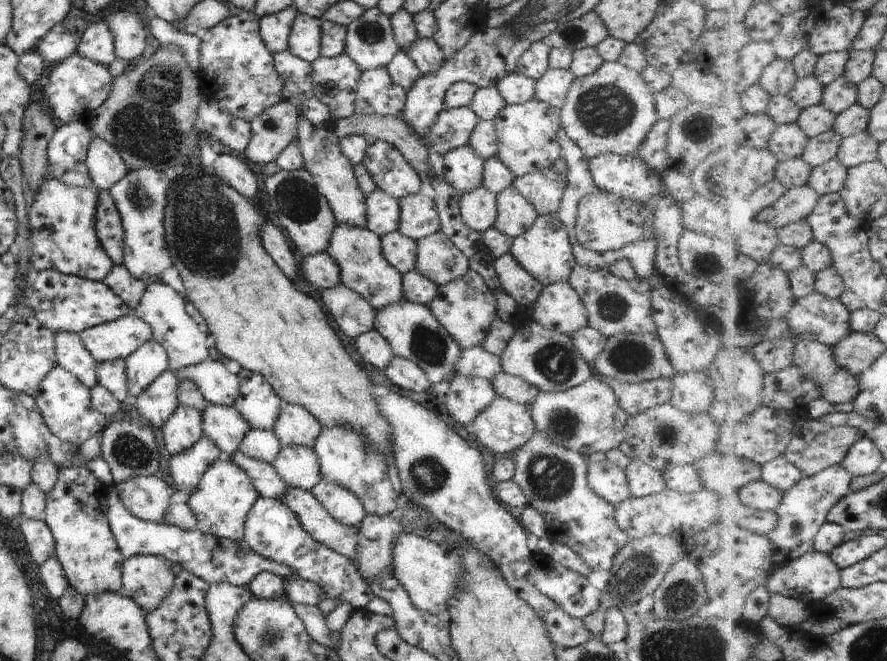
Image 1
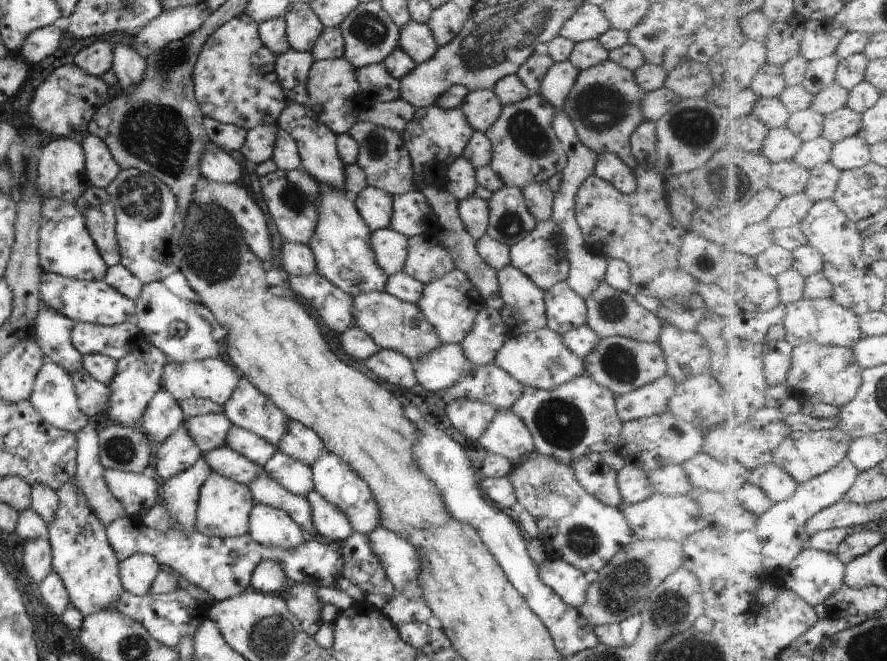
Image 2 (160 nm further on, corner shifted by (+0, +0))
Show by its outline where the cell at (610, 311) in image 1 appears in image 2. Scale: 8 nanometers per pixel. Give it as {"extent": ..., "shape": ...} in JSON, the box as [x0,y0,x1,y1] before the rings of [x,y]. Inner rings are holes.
{"extent":[584,282,662,343],"shape":[[[604,282],[584,302],[584,325],[590,328],[598,339],[605,337],[623,337],[640,343],[656,343],[662,329],[659,316],[639,306],[631,293],[622,293],[606,285]]]}

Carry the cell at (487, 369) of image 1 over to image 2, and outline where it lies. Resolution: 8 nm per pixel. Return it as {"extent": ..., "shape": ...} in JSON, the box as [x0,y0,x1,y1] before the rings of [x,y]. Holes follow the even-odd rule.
{"extent":[409,343,476,393],"shape":[[[439,343],[438,347],[409,360],[417,384],[427,392],[434,393],[447,388],[476,367],[461,354],[458,344]]]}

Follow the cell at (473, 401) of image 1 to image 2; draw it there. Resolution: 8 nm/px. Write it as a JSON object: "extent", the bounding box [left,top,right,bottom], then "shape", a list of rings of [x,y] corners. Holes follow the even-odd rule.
{"extent":[446,400,496,441],"shape":[[[470,400],[451,401],[446,406],[446,414],[452,426],[465,438],[477,441],[494,419],[496,410],[487,403]]]}

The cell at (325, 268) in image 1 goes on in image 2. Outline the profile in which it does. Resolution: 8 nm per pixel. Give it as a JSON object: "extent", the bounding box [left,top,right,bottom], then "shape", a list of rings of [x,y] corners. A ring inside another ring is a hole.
{"extent":[279,241,317,276],"shape":[[[283,241],[279,250],[281,272],[303,276],[317,273],[309,247],[301,243]]]}

